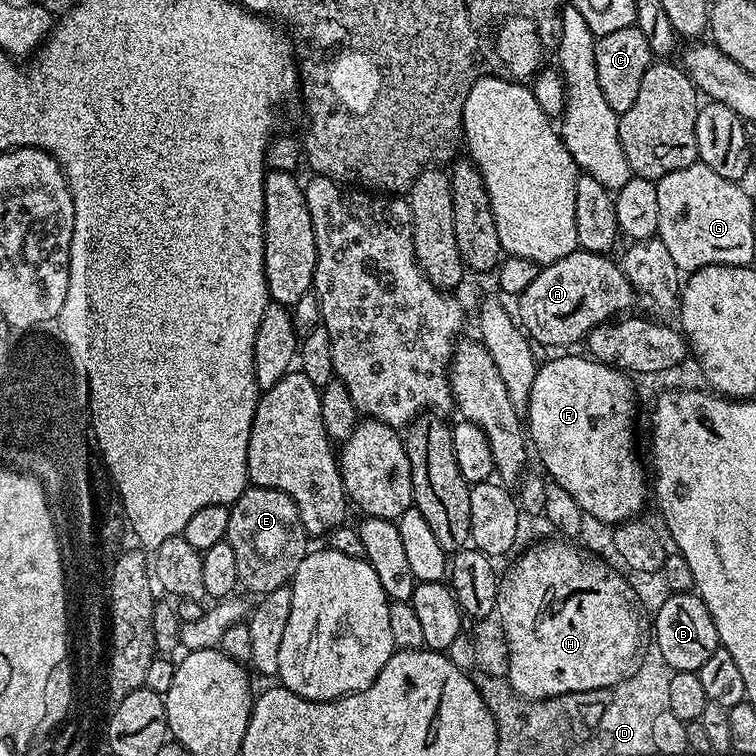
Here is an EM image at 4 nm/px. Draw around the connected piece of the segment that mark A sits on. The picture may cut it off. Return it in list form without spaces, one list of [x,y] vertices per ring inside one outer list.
[[[577,250],[566,254],[566,258],[558,258],[558,262],[543,265],[538,278],[534,278],[534,282],[530,282],[530,286],[526,286],[526,290],[518,297],[518,303],[520,303],[519,327],[537,345],[540,343],[545,344],[548,348],[556,348],[552,350],[564,350],[567,349],[564,348],[567,344],[576,344],[579,340],[581,343],[592,328],[596,328],[600,324],[607,324],[613,318],[627,313],[629,311],[627,308],[631,306],[632,299],[634,299],[632,284],[626,278],[623,267],[617,261],[615,264],[611,260],[612,258],[611,255],[603,252]]]

